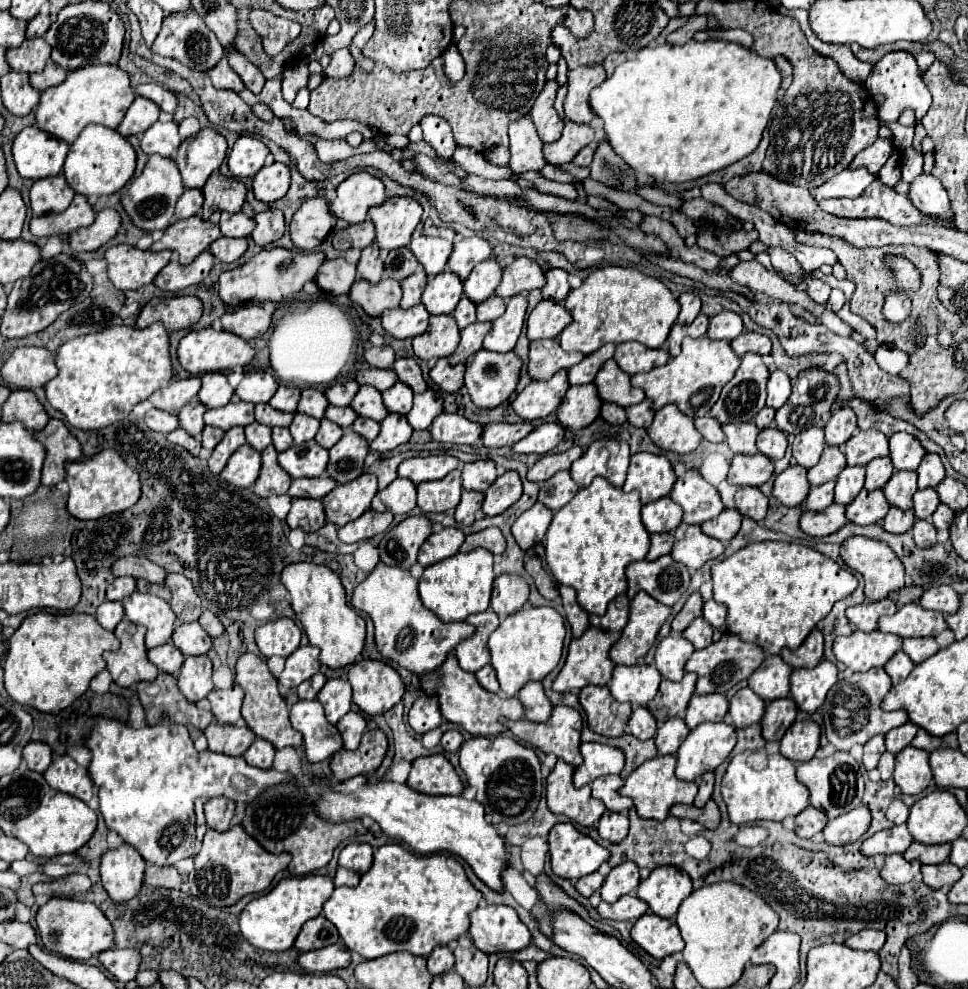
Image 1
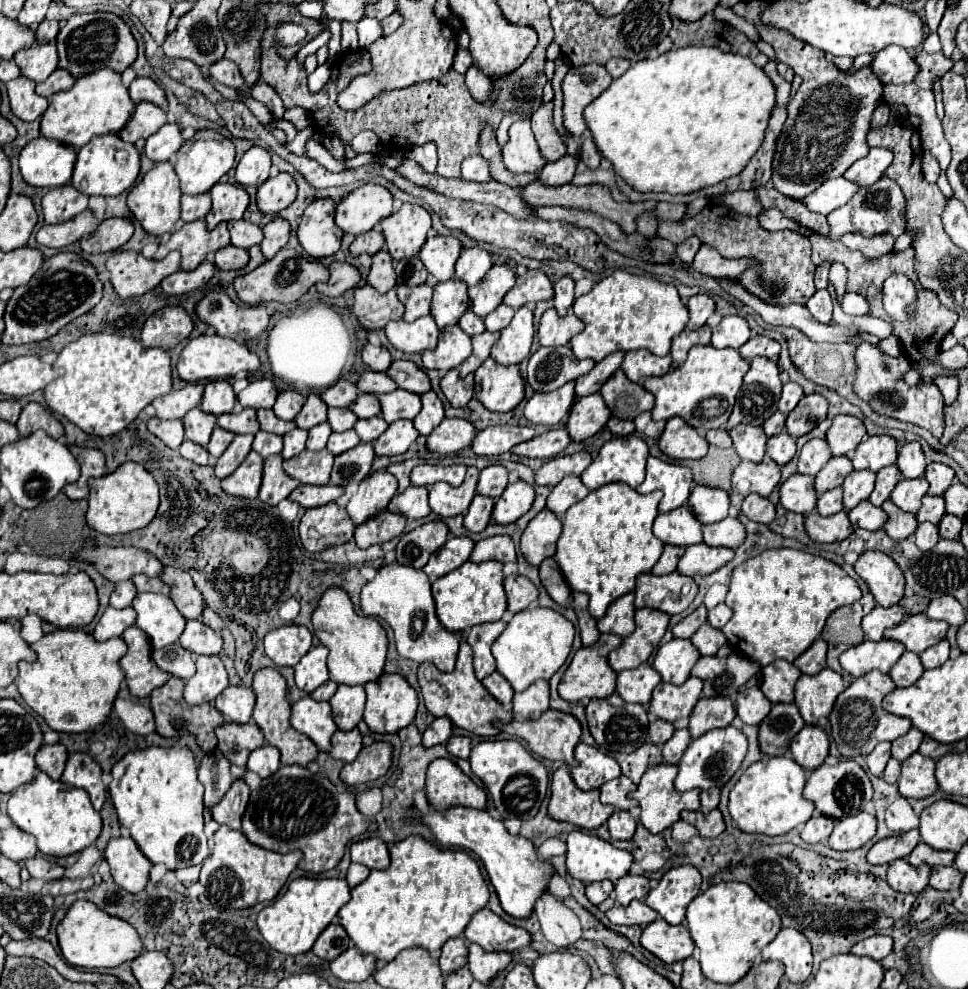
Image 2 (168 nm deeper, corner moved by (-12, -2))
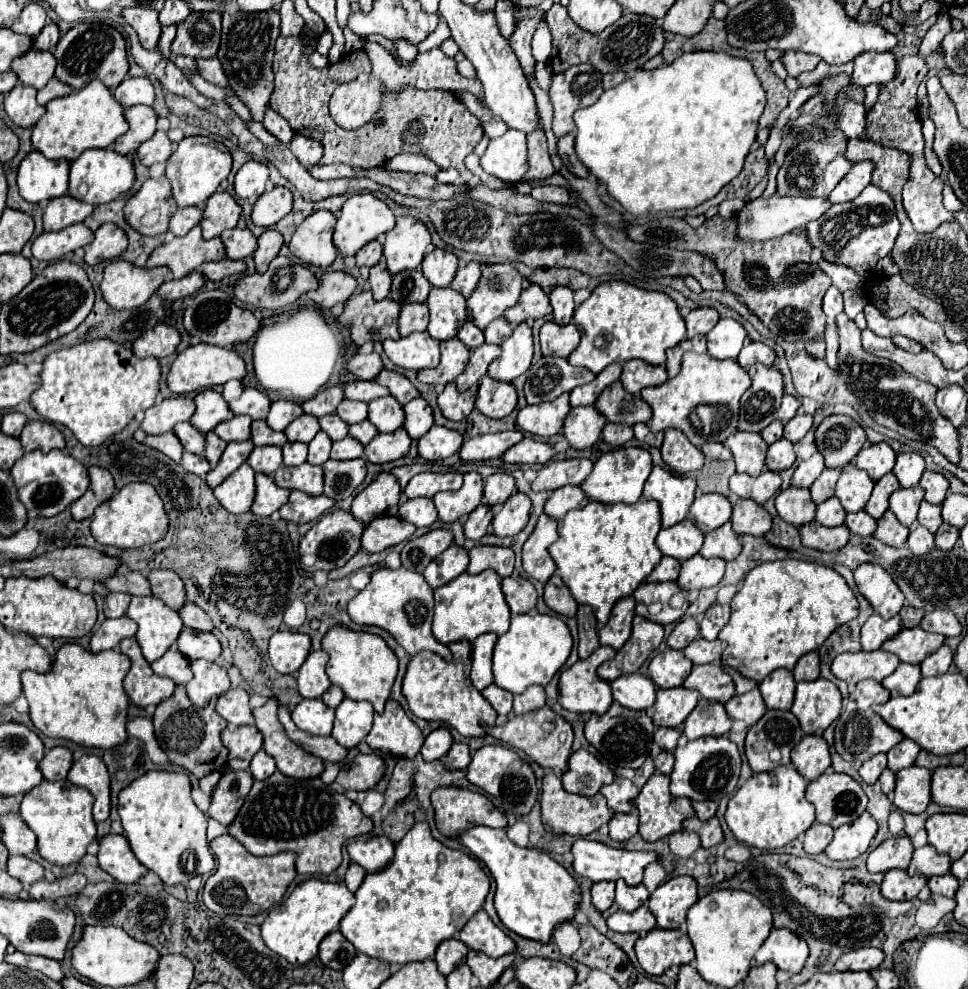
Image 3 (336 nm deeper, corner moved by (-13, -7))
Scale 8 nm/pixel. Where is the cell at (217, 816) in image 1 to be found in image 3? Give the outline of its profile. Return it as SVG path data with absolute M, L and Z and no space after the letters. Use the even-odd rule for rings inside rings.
M228 771L216 785L210 801L210 817L228 827L244 805L254 779L248 771Z

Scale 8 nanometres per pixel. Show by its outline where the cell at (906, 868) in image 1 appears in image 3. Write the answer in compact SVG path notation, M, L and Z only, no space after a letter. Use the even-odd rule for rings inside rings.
M904 869L886 871L882 881L882 895L890 901L908 901L914 899L920 889L926 885L924 875L908 875Z

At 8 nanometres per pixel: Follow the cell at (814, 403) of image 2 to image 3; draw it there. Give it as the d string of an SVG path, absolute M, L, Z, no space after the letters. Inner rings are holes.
M798 413L792 421L788 421L788 423L784 425L784 437L786 437L788 441L792 441L792 443L800 441L800 439L812 429L812 421L814 421L812 415Z

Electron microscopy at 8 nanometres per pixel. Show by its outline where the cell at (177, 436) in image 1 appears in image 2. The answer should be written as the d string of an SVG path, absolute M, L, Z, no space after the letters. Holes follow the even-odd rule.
M185 440L185 442L179 446L179 452L181 452L183 458L187 458L187 460L199 464L199 466L205 466L207 460L209 460L207 450L205 450L203 446L199 446L199 444L191 444L191 440Z

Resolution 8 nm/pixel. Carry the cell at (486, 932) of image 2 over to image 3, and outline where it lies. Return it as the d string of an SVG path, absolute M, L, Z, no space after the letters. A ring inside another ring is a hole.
M480 909L464 925L458 939L464 941L468 949L482 951L490 957L502 957L506 953L516 951L516 943L500 927L494 925L494 921L488 917L488 913L484 909Z

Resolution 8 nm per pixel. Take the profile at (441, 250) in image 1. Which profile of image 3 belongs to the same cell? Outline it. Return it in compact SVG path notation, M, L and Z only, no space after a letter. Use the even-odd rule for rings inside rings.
M430 249L422 261L422 273L434 287L448 287L458 269L458 257L444 249Z

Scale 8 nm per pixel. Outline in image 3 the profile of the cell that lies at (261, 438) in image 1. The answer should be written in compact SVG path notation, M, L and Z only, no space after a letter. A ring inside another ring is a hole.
M254 447L248 463L258 473L274 473L282 465L282 447Z

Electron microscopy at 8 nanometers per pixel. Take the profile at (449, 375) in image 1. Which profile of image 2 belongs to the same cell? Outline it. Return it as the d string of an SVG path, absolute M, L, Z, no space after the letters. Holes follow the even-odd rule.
M449 370L441 378L441 392L445 394L445 398L453 408L463 408L473 398L473 392L475 392L473 374L469 374L467 378L461 378L459 370Z

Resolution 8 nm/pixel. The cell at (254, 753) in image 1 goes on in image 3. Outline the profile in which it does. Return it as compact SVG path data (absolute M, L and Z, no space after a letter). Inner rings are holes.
M260 749L254 757L252 757L252 763L250 763L250 771L252 771L252 777L262 781L266 777L270 777L274 771L276 771L276 765L274 765L274 759L264 751Z

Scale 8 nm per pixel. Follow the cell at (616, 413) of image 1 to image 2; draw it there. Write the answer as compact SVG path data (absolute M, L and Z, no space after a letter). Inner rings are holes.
M611 418L607 422L607 428L613 434L617 434L617 436L629 436L629 434L635 432L635 424L633 422L629 422L629 420L617 420L617 418Z

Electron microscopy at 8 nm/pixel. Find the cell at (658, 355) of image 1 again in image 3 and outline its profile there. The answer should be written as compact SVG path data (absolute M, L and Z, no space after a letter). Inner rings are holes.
M630 359L628 363L622 365L622 385L628 393L638 395L642 387L654 387L654 385L662 385L668 379L666 367L656 367L650 365L642 359Z

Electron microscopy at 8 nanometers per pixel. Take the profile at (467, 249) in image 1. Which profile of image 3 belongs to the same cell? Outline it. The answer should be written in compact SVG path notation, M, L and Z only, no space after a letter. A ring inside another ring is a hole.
M470 261L466 265L460 265L458 271L456 271L456 277L454 281L450 283L450 287L458 293L462 293L464 297L470 297L478 283L480 283L480 275L482 275L482 269L480 269L480 263L478 261Z

